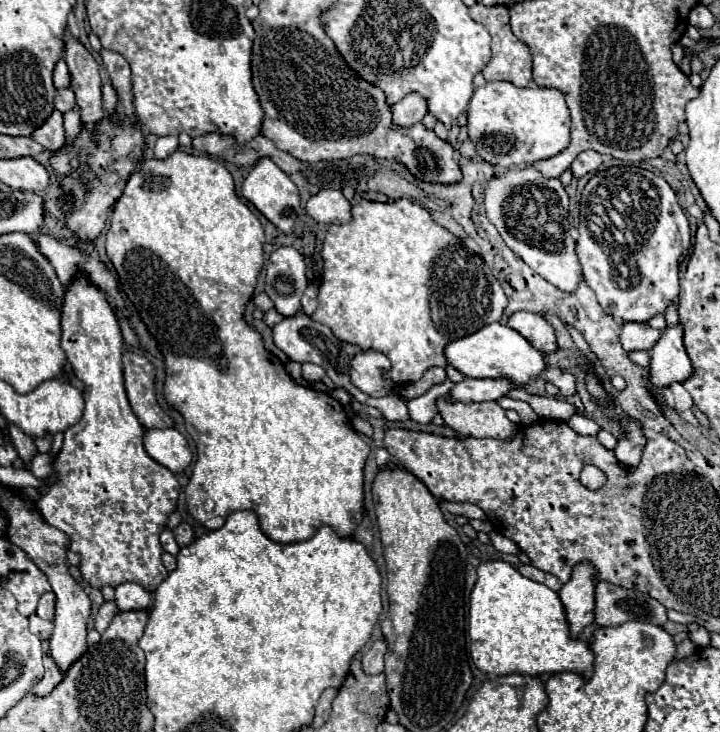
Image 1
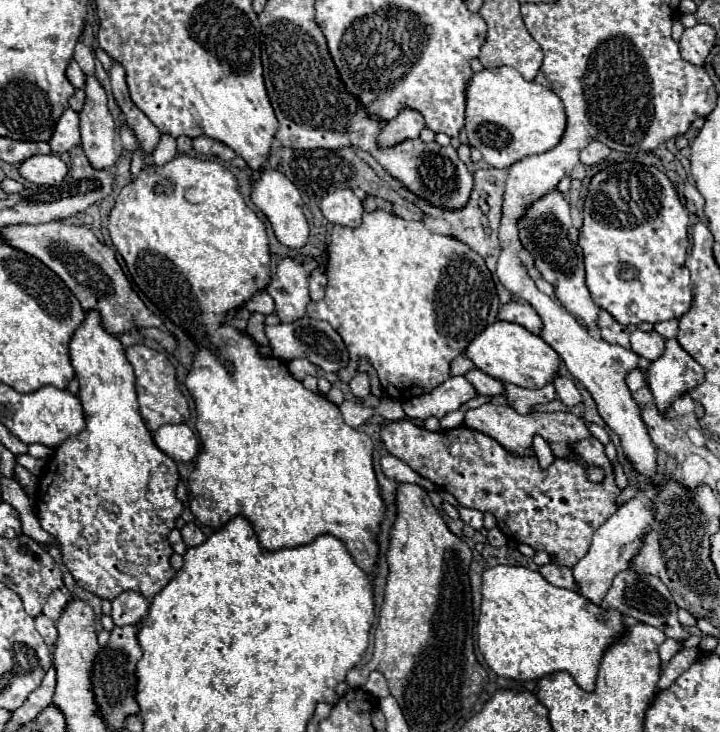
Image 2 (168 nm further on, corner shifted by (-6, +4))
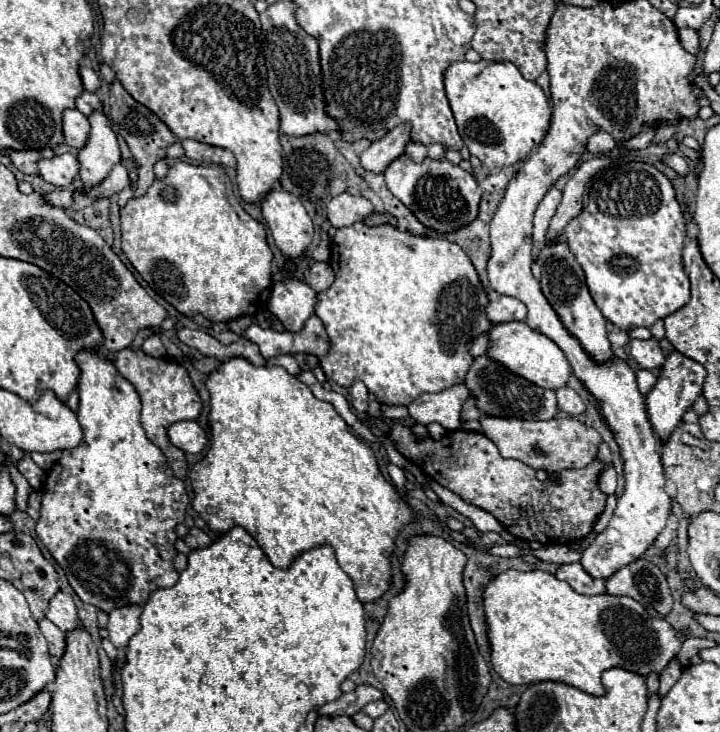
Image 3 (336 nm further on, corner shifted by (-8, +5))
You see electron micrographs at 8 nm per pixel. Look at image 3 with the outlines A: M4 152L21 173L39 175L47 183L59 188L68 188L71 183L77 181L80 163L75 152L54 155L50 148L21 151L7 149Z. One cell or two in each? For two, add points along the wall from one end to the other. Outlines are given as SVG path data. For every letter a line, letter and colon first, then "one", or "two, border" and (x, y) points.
A: two, border (54, 156), (42, 157), (36, 163), (38, 174)

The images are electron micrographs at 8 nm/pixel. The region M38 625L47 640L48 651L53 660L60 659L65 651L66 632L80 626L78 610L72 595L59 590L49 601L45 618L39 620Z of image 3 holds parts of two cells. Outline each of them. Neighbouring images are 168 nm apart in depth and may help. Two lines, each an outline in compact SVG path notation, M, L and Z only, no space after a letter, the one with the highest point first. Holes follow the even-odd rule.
M59 590L49 601L45 618L57 625L63 632L71 631L71 629L80 626L78 610L72 595L63 590Z
M46 618L39 620L38 625L43 637L47 640L48 651L53 660L60 659L65 651L66 632L61 631L57 625Z

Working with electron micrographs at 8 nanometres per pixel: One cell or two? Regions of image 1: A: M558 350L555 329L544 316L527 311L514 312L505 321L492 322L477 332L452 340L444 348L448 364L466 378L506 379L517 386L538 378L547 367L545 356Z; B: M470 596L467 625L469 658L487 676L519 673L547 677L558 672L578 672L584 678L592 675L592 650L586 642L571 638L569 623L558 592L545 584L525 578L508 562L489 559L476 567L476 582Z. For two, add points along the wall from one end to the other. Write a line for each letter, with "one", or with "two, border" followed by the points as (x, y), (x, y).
A: two, border (505, 321), (525, 338), (544, 356)
B: one

